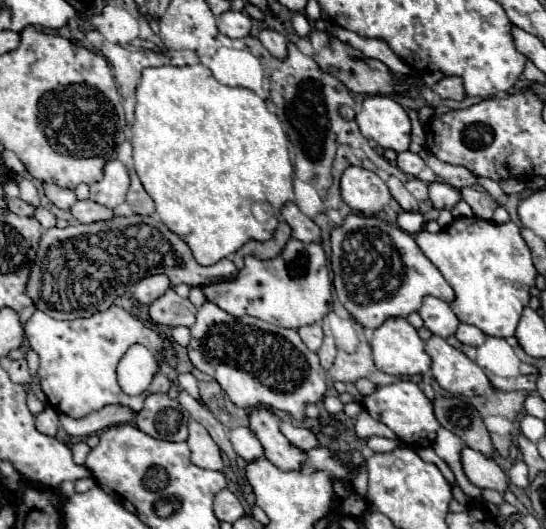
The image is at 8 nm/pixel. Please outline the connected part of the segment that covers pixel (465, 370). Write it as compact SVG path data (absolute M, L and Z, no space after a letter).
M432 335L426 341L426 353L432 359L434 379L442 389L450 393L460 393L466 397L484 395L490 389L488 375L462 351L450 347L446 339Z

